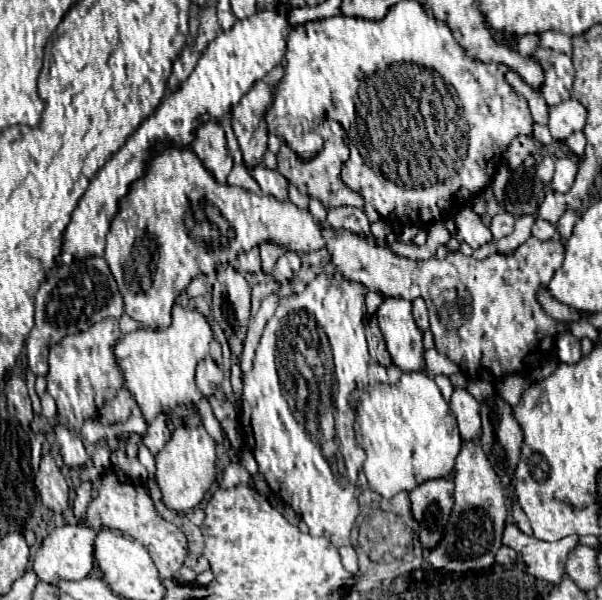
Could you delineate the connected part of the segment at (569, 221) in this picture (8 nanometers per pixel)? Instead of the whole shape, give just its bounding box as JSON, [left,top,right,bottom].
[556,210,580,240]

